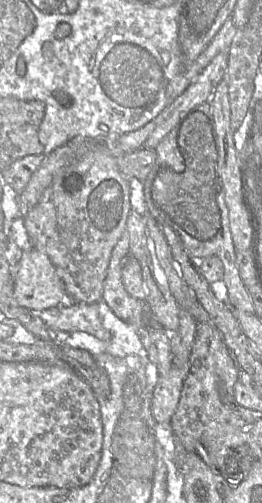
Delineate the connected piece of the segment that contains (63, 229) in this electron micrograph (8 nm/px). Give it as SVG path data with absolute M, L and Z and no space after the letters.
M220 52L217 54L211 62L204 68L204 70L194 79L194 81L186 88L186 90L180 94L171 104L169 104L157 117L148 122L146 125L141 127L138 130L126 133L124 135L120 135L118 138L112 140L106 140L102 142L92 153L88 156L82 158L81 160L73 163L67 168L63 169L59 172L55 178L53 179L51 185L45 191L43 197L39 201L39 203L25 216L22 218L22 226L26 232L26 238L28 239L28 245L36 248L40 252L46 254L53 265L56 268L57 274L62 280L65 290L68 295L68 303L79 303L79 304L93 304L102 301L103 295L103 286L104 280L106 278L107 269L110 263L110 258L112 254L112 250L120 239L121 235L126 230L127 218L131 212L131 204L130 204L130 184L129 178L124 176L118 166L118 159L128 153L141 150L141 149L153 149L157 147L157 145L165 138L165 136L178 124L183 116L185 116L189 110L192 108L209 101L212 97L215 88L219 84L219 82L225 77L225 73L227 72L228 66L228 52Z

